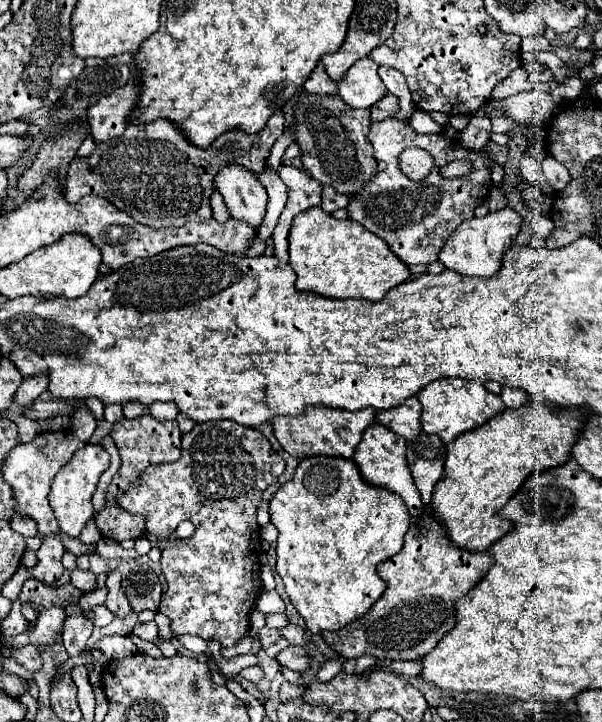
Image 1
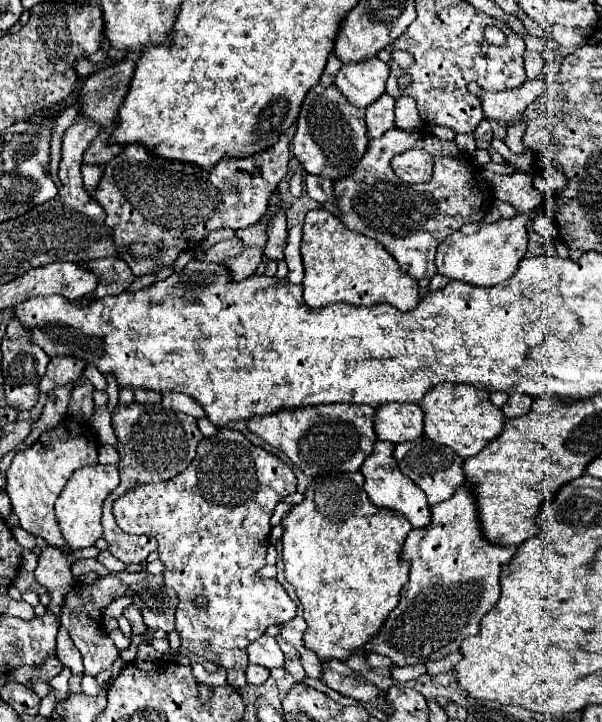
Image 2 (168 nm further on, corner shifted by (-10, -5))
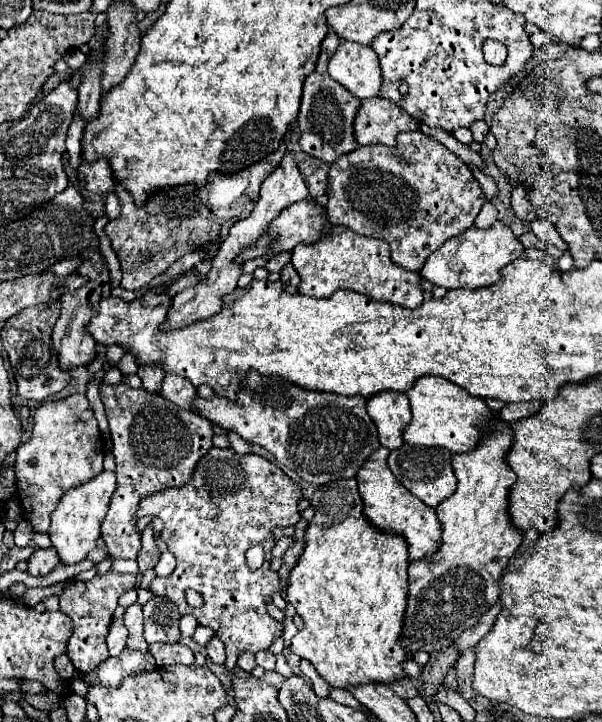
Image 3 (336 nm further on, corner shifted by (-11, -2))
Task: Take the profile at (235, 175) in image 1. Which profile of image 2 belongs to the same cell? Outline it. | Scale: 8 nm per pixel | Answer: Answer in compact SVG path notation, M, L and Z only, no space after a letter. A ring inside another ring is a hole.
M279 211L275 215L275 221L271 221L271 229L267 229L269 241L265 245L265 255L271 261L283 259L283 249L287 245L287 223L285 223L285 211Z

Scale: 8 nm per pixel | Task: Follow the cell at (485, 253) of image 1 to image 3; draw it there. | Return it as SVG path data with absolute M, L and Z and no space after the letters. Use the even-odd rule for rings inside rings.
M500 220L494 222L492 228L480 230L476 226L464 230L464 234L458 234L456 238L450 238L444 242L436 252L430 254L420 274L430 280L436 286L442 288L484 288L500 282L502 274L500 270L520 258L524 252L522 242L514 236L514 232Z

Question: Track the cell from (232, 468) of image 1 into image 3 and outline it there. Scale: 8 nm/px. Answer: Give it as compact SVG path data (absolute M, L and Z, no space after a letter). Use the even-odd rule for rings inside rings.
M212 446L204 458L196 464L196 470L186 486L180 488L168 488L160 490L156 494L150 494L148 498L142 498L136 518L142 516L158 516L164 522L164 528L160 532L160 538L168 544L168 550L176 556L178 566L174 572L166 578L154 578L150 584L150 590L154 594L166 594L180 610L180 614L192 614L200 626L208 626L216 632L216 636L226 646L226 668L236 668L236 658L244 652L256 654L258 650L268 650L272 642L282 636L284 624L274 620L268 614L268 602L272 600L274 592L280 592L280 582L276 572L270 570L272 560L272 528L274 526L294 526L300 520L298 514L298 502L302 498L302 488L292 478L288 478L276 464L270 460L258 456L258 454L238 454L232 448L216 448ZM250 546L262 546L266 552L264 564L258 570L250 570L246 564L246 550ZM194 588L204 596L204 606L194 610L186 602L186 590Z

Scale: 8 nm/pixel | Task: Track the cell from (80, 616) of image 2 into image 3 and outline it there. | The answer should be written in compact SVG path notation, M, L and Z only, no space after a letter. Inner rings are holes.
M108 572L104 576L94 576L88 582L72 582L62 590L60 610L70 616L74 624L72 636L68 640L68 656L76 670L90 674L96 670L96 666L100 666L100 662L104 662L104 658L110 656L106 648L106 634L112 622L112 614L118 608L118 598L132 588L136 588L136 576Z

